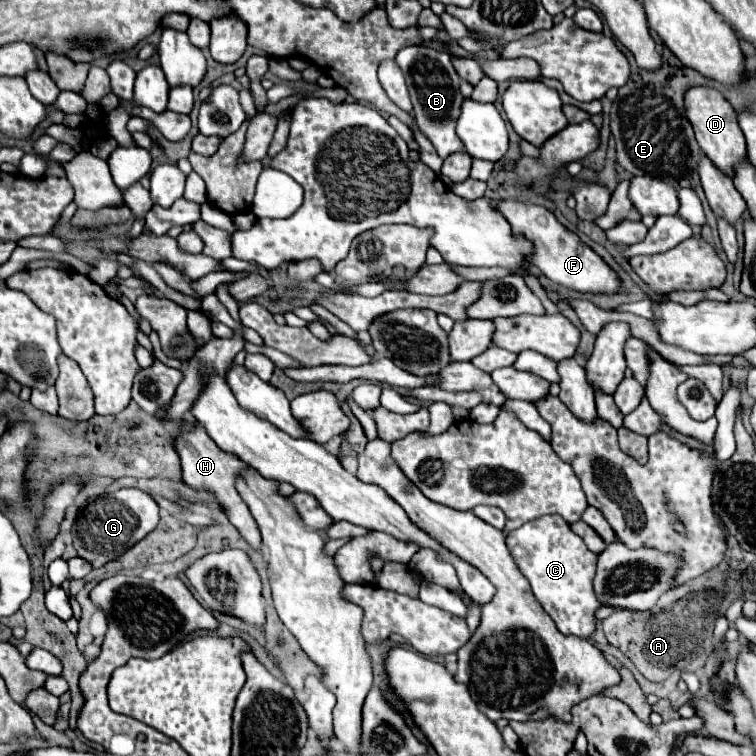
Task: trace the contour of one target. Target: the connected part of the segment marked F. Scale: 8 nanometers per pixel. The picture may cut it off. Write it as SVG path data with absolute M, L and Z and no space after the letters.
M499 202L497 210L509 220L513 232L525 234L529 240L533 238L535 252L531 254L529 262L537 266L549 280L567 286L577 292L589 292L589 294L617 294L621 292L623 280L621 276L599 256L595 254L587 244L581 242L581 238L567 230L563 224L557 222L557 218L543 206L535 204L523 204L523 202Z

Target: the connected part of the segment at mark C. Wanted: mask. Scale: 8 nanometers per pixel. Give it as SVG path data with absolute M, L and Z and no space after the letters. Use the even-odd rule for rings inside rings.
M549 514L523 524L513 532L505 532L505 540L519 570L529 580L535 598L553 618L563 634L589 638L595 632L595 612L601 608L593 590L593 574L597 570L597 554L589 552L585 542L573 534L571 526L559 516Z

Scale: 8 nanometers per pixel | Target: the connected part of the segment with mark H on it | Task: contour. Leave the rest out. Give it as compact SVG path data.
M197 426L191 432L181 432L175 440L175 448L181 456L181 468L183 468L183 482L189 484L195 490L207 490L209 494L213 494L217 498L217 502L221 504L221 508L225 510L229 522L241 532L241 536L249 542L251 548L259 550L261 548L261 532L257 530L257 522L253 518L253 514L249 512L247 504L241 500L239 492L235 490L235 482L241 470L247 470L249 466L243 464L237 456L223 452L211 438L209 434Z

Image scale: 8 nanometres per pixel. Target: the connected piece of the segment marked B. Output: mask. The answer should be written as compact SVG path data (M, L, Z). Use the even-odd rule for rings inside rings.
M407 46L407 48L397 52L395 62L399 64L399 68L405 74L407 88L409 88L411 102L413 102L415 120L417 120L421 132L437 148L437 154L441 158L445 158L453 152L461 152L463 144L455 134L455 122L457 122L459 108L461 108L461 102L463 102L463 96L459 92L461 78L451 64L449 52L435 50L435 48L429 48L429 46Z

